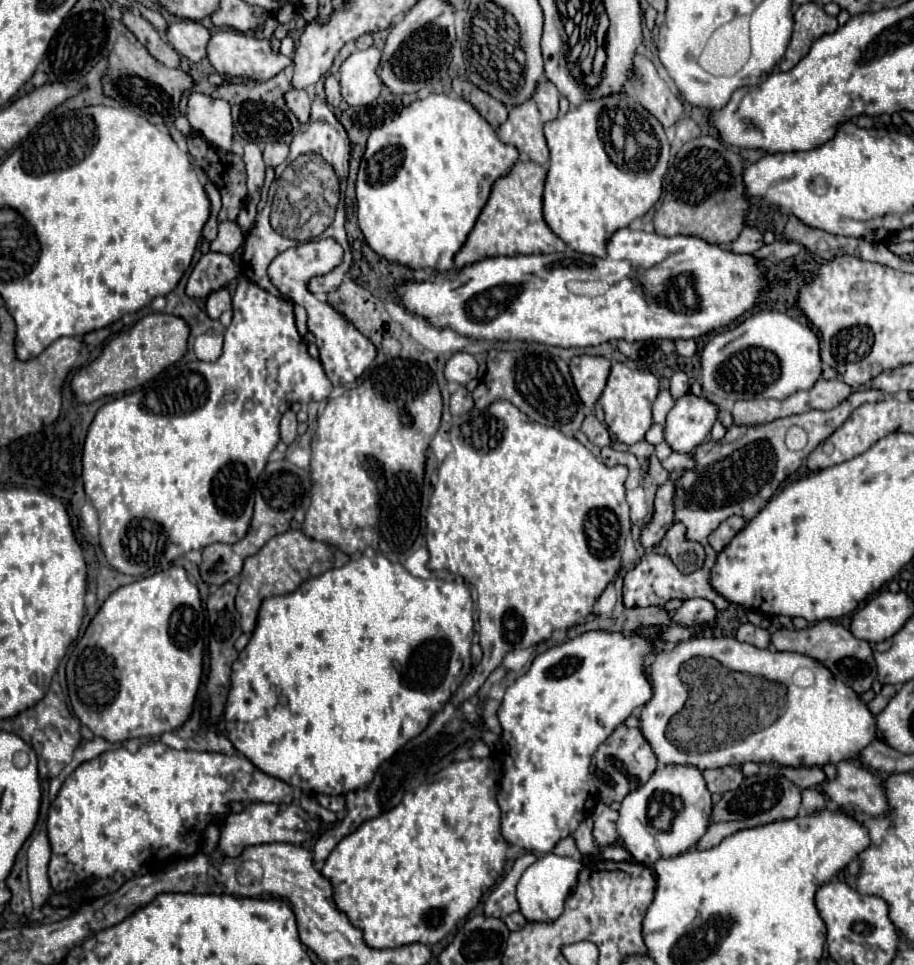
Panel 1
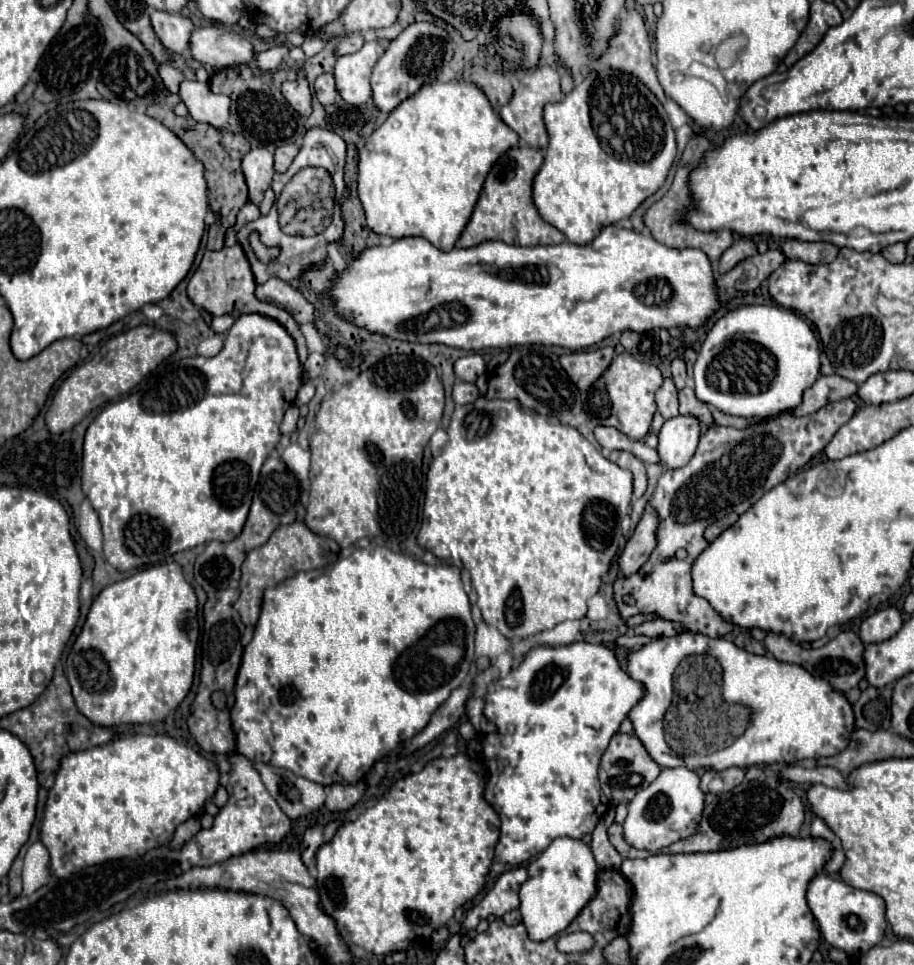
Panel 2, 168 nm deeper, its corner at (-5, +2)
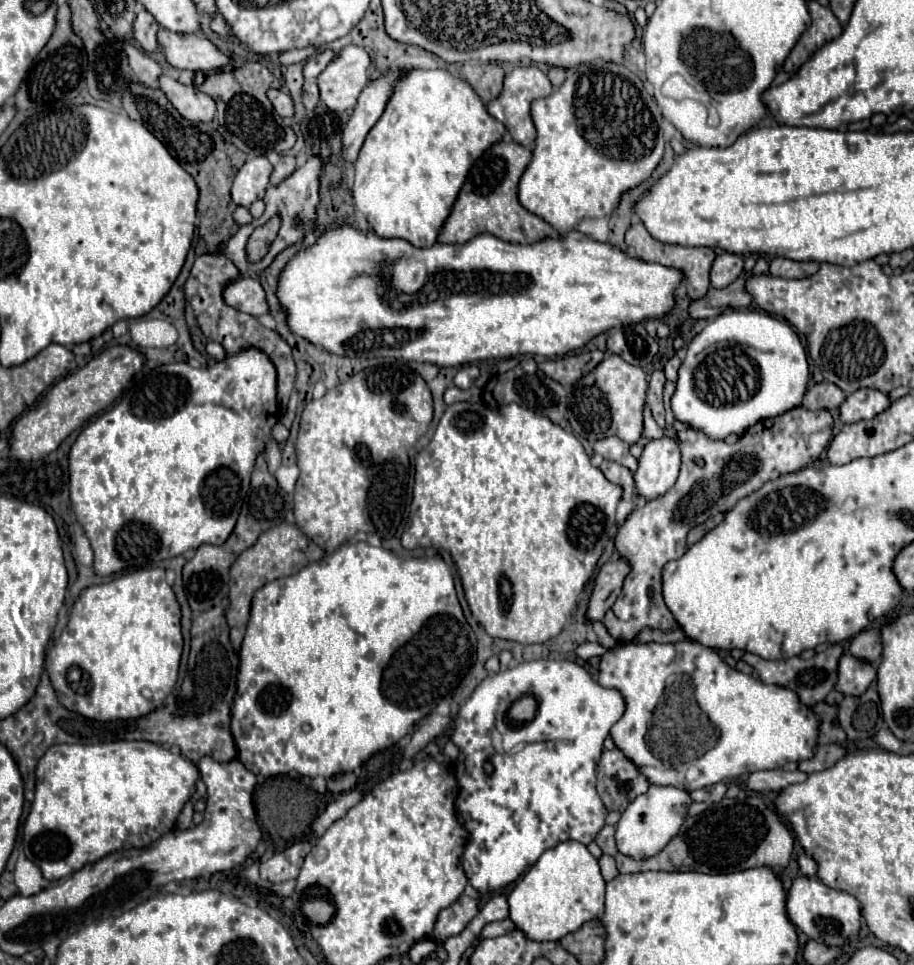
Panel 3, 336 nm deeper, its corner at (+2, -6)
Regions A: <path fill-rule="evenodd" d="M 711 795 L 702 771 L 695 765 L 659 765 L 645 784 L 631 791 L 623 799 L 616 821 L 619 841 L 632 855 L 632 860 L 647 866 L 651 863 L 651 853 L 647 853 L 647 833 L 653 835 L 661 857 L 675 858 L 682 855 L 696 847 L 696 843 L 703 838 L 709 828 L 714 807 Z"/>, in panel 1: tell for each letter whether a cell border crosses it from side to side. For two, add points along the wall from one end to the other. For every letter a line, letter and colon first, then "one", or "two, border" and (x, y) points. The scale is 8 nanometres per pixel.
A: one

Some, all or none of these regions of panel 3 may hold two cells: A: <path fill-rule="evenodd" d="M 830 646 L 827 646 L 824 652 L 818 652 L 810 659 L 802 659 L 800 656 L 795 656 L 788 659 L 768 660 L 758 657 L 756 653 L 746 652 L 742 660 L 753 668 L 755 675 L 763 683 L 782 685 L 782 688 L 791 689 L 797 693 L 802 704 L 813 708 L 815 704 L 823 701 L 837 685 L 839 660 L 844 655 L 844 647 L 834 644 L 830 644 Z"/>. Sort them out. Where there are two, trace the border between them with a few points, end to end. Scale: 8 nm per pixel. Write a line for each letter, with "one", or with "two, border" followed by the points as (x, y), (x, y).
A: one

